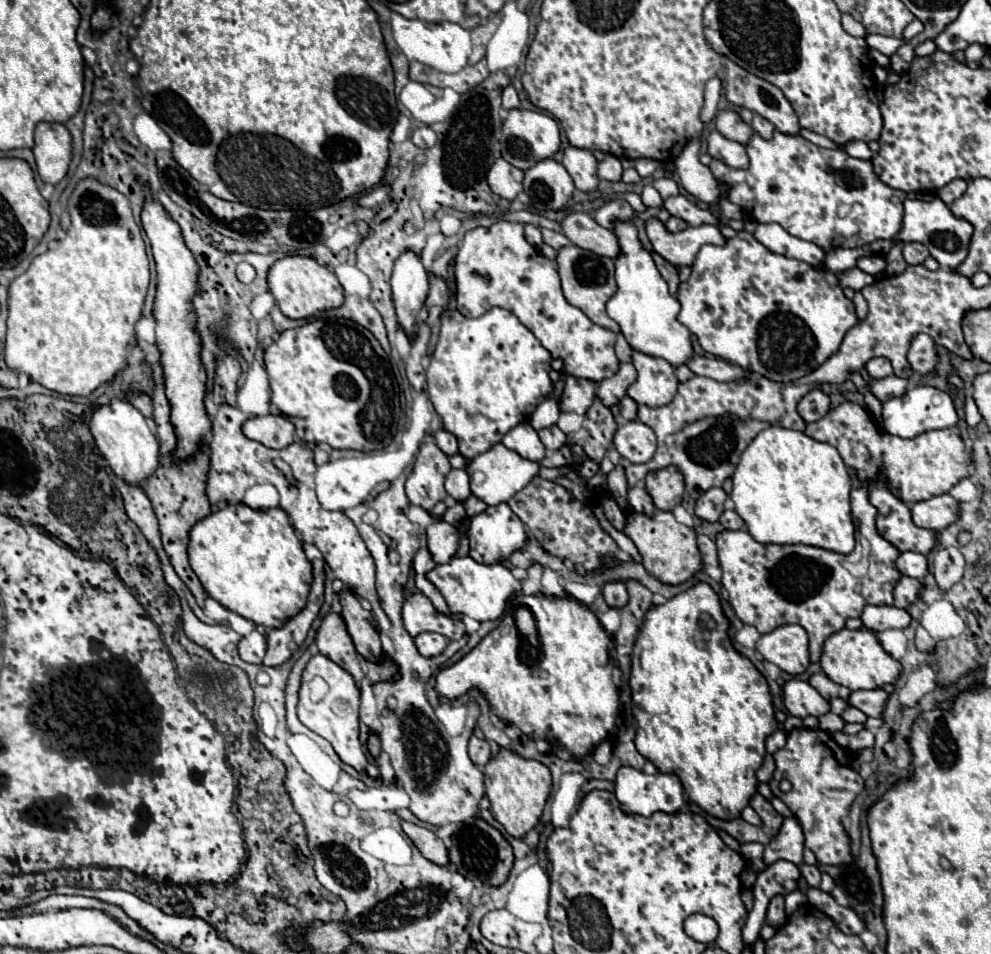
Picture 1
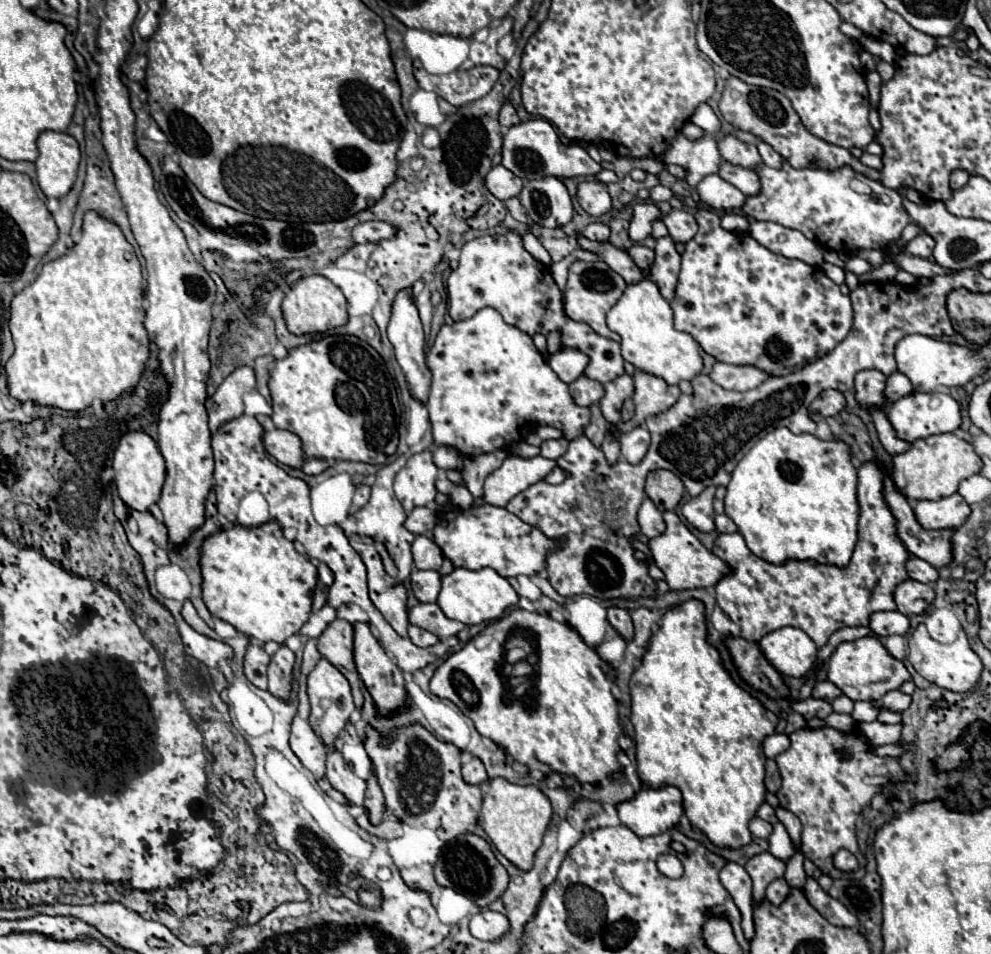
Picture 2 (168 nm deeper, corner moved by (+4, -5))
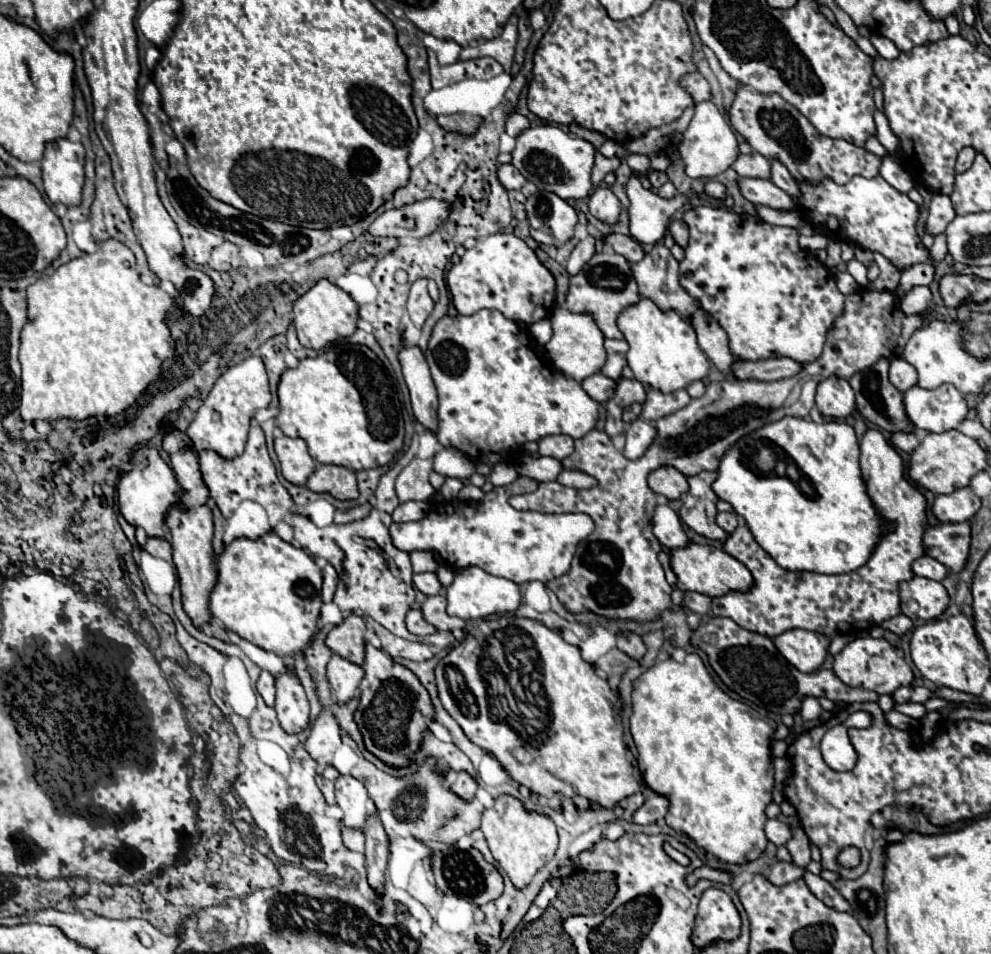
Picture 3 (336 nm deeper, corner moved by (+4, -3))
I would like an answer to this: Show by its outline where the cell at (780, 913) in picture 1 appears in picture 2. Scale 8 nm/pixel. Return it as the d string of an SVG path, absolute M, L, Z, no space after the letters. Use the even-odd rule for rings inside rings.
M775 879L775 881L767 887L767 897L765 897L765 899L767 899L771 905L779 907L779 905L787 899L789 891L791 891L791 887L785 883L785 879Z

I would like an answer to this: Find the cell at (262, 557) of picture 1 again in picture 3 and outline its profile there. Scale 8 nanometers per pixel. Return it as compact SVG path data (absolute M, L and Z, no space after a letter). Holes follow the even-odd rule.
M273 531L265 537L251 541L251 539L235 539L231 545L225 547L219 563L217 563L219 579L209 599L211 615L221 619L225 629L237 633L241 639L255 643L257 647L271 651L279 657L293 657L297 651L305 651L305 647L313 641L317 633L317 619L321 613L321 583L323 573L315 565L313 557L309 557L303 549L285 543Z

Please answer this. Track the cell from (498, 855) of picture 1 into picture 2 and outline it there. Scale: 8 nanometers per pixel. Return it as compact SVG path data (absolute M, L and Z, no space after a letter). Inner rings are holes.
M463 833L445 845L439 861L435 863L435 879L439 885L453 887L455 891L471 897L479 907L487 907L497 897L501 897L509 883L509 875L505 867L495 859L491 845L475 833Z

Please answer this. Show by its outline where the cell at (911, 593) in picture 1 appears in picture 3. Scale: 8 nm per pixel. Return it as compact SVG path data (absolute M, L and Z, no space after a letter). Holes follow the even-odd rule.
M913 577L911 581L903 581L899 585L901 591L901 601L905 603L907 599L915 599L919 603L917 617L931 621L937 619L949 605L949 593L947 589L933 579L927 577Z

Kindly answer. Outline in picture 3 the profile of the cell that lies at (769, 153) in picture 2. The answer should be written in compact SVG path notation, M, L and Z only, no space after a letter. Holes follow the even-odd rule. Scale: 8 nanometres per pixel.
M771 161L771 181L783 189L785 193L793 195L793 197L801 197L801 191L799 191L799 185L797 181L789 175L789 171L779 163L779 161Z

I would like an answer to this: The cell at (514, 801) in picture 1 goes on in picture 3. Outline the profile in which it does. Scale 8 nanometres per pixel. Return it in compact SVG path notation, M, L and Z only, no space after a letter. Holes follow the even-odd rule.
M503 795L495 799L495 805L483 813L481 831L487 839L491 855L501 865L501 869L509 875L511 883L517 889L525 889L533 875L553 859L557 851L557 829L555 823L547 815L529 813L515 797Z

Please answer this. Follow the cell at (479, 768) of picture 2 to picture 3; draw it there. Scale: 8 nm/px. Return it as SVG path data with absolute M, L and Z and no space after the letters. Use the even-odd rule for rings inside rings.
M457 773L457 777L449 783L449 789L459 795L463 801L471 801L477 791L477 781L467 773Z

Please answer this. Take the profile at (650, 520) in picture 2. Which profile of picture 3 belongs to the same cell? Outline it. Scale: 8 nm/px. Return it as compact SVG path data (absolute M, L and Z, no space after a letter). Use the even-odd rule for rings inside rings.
M659 505L657 507L657 513L653 517L653 533L655 537L667 547L667 549L681 549L681 547L687 547L689 545L689 539L683 531L683 525L681 525L681 519L679 515L667 507L667 505Z

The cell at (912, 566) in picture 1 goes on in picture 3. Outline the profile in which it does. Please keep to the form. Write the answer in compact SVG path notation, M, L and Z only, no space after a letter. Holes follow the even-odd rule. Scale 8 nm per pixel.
M923 555L913 563L913 573L927 577L927 579L933 579L933 581L943 581L947 575L947 567L943 563L939 563L937 559Z

